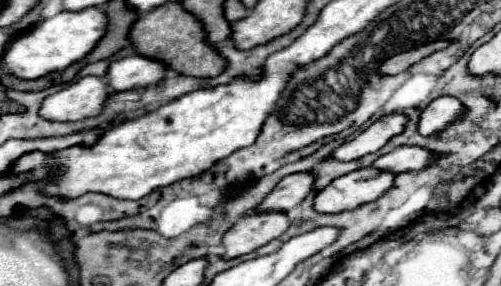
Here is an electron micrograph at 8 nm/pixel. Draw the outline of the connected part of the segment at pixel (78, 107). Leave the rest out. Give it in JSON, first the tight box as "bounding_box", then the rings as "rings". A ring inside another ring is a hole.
{"bounding_box":[40,76,108,122],"rings":[[[86,76],[64,90],[50,94],[40,104],[40,118],[50,122],[74,122],[102,112],[102,104],[108,96],[106,80],[98,76]]]}

